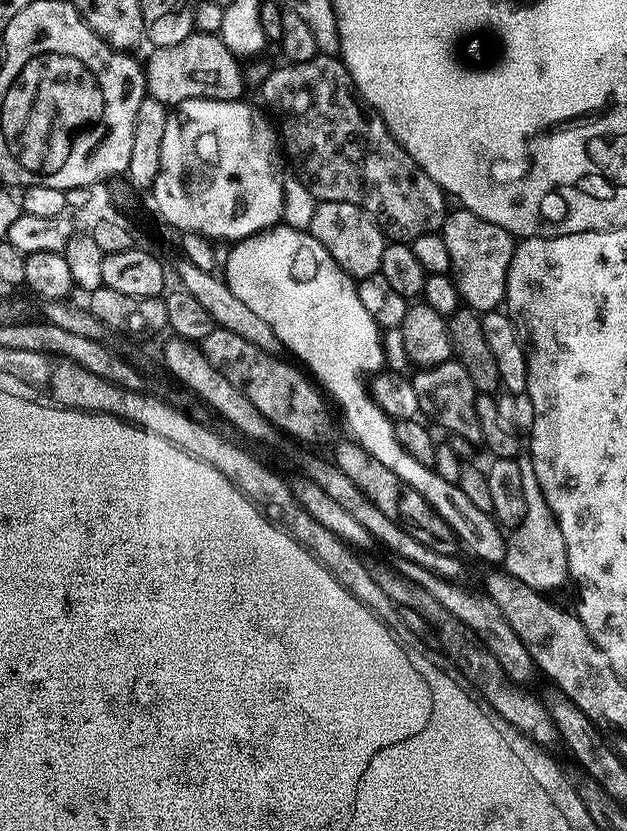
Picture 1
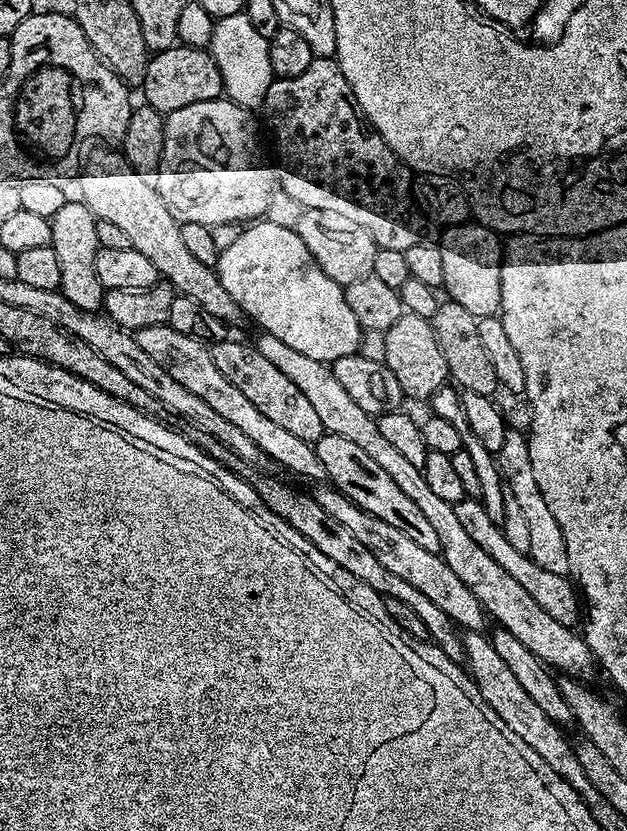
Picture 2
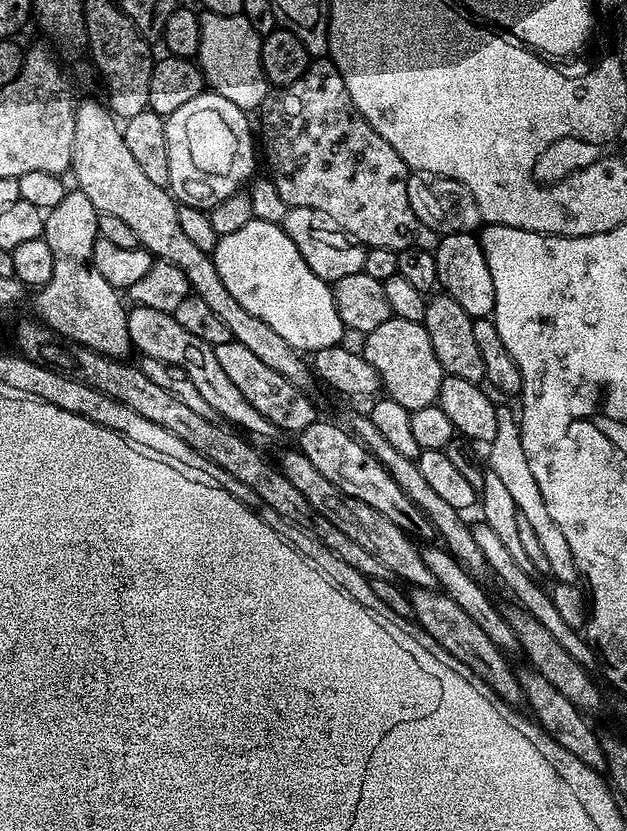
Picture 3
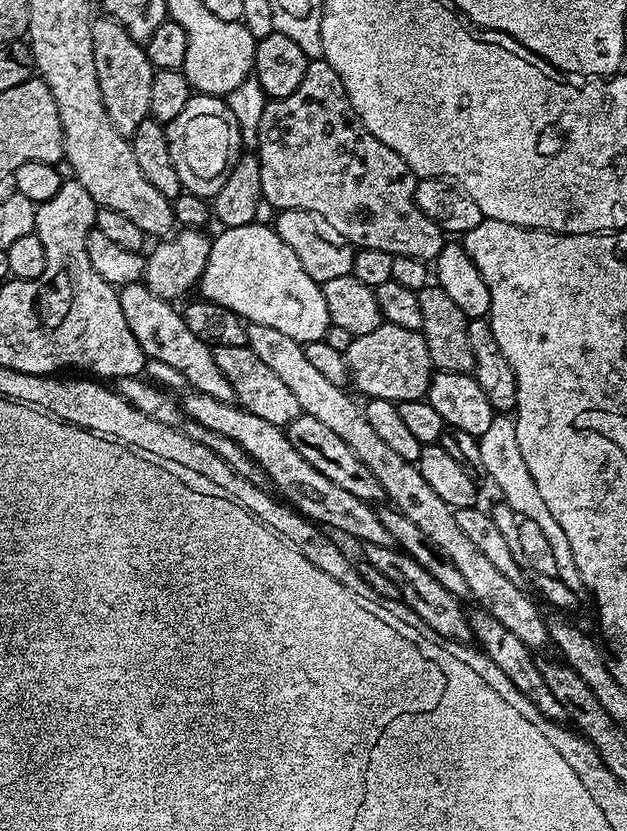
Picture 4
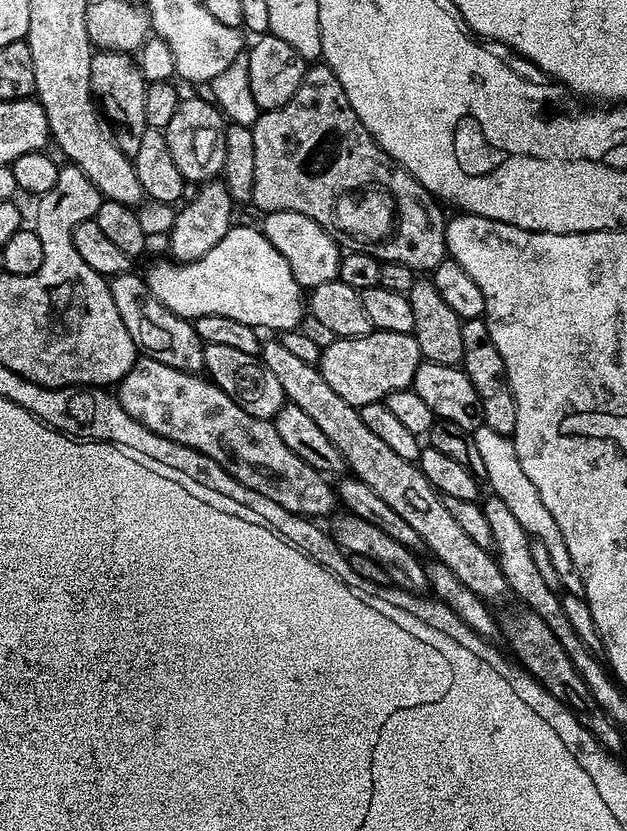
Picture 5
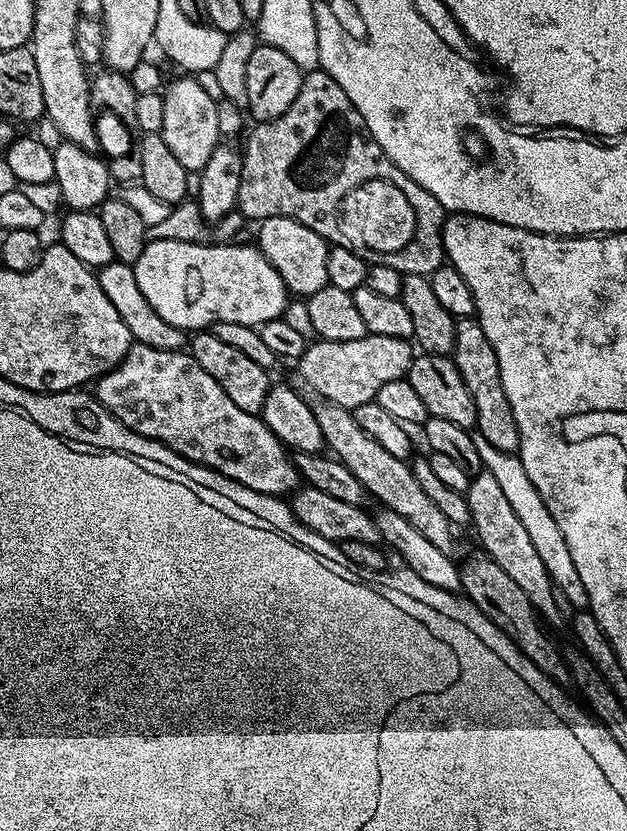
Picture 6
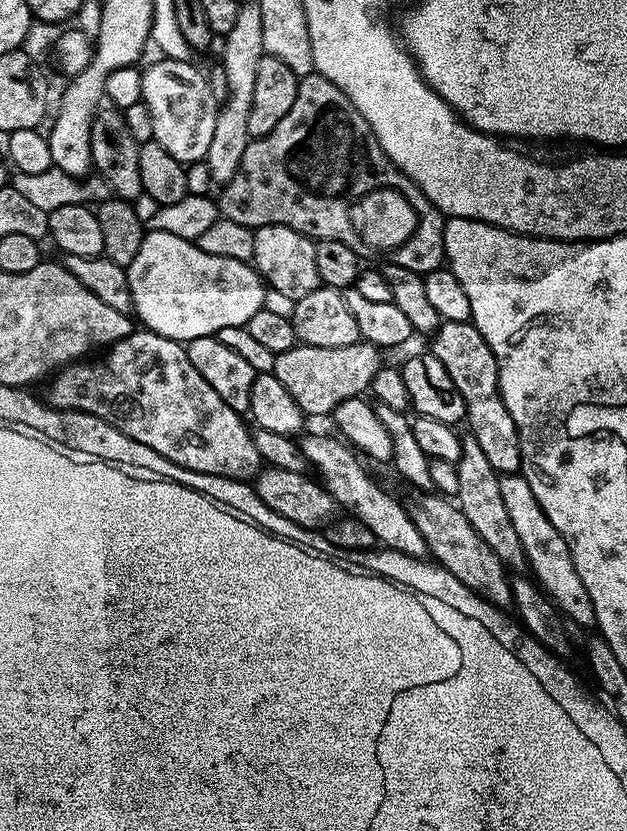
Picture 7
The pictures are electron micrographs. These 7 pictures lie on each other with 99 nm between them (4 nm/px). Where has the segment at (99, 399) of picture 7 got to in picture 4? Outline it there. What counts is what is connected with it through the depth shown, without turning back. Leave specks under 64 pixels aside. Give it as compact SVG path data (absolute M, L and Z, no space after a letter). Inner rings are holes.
M195 390L189 393L182 400L185 417L242 446L242 450L246 450L246 454L250 454L250 458L254 458L254 462L258 462L258 466L268 475L269 485L273 489L276 487L275 491L301 516L320 526L329 524L334 531L345 532L346 535L360 540L361 545L393 547L390 530L382 526L376 508L367 500L354 498L354 494L342 490L342 486L334 486L334 482L330 482L326 474L314 470L314 466L310 466L310 462L306 462L306 458L302 458L302 454L298 454L294 446L290 446L290 438L284 428L258 418L258 414L250 414L237 403L218 402L218 398L210 398L210 394Z

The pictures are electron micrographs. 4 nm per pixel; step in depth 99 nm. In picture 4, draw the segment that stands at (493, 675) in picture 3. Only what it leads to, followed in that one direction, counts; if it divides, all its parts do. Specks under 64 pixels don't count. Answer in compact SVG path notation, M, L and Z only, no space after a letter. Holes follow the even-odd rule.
M373 544L363 545L362 551L368 559L368 564L380 576L385 576L394 587L397 588L399 599L414 612L430 628L437 632L442 639L468 642L472 640L472 631L468 625L468 612L465 605L456 599L434 574L422 570L414 558L404 555L395 547L374 546Z

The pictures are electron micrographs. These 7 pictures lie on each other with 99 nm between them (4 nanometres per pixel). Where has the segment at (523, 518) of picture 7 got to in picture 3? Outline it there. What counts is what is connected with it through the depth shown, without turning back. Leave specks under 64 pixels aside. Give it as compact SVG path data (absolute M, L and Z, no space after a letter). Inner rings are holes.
M504 406L497 407L498 414L498 431L494 434L492 443L487 445L488 460L486 456L486 464L491 472L498 474L498 478L506 485L506 490L514 498L516 509L520 511L520 515L530 522L535 537L538 538L539 545L542 546L543 553L546 554L547 561L550 562L551 575L562 584L576 584L578 573L576 563L574 562L574 554L570 554L570 546L566 542L566 538L562 534L562 530L558 530L558 526L554 523L554 518L550 518L549 512L546 510L546 502L542 502L542 490L538 490L538 482L534 482L534 474L530 471L530 462L526 462L526 450L522 450L522 438L520 437L520 422L508 408Z

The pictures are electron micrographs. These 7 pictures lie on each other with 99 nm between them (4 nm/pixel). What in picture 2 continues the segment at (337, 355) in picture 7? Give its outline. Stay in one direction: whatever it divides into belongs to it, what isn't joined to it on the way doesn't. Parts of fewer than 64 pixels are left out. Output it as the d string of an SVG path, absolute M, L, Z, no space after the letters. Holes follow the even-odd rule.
M405 312L394 326L387 328L382 334L384 340L384 364L394 372L394 378L398 378L398 386L402 386L405 397L411 400L431 401L440 388L445 387L449 379L446 361L438 348L434 330L430 320L418 318L418 314Z

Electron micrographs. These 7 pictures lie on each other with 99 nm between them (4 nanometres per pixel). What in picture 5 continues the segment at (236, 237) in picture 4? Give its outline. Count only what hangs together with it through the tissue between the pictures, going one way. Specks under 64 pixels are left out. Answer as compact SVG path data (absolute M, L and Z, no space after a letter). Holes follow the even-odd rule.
M233 226L210 254L189 264L165 258L146 272L146 279L162 306L193 322L206 314L222 314L222 318L235 318L257 330L273 328L279 334L299 329L300 319L306 316L305 293L290 274L286 258L270 246L259 227Z

